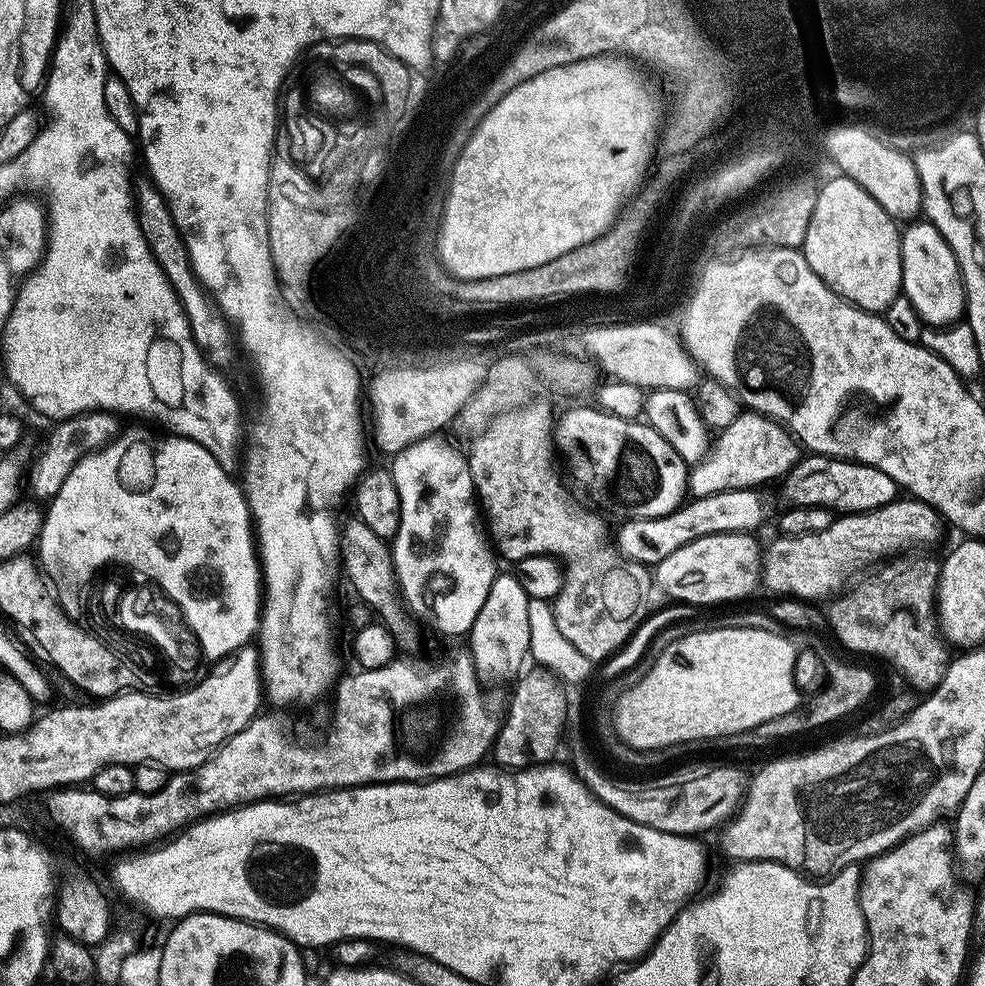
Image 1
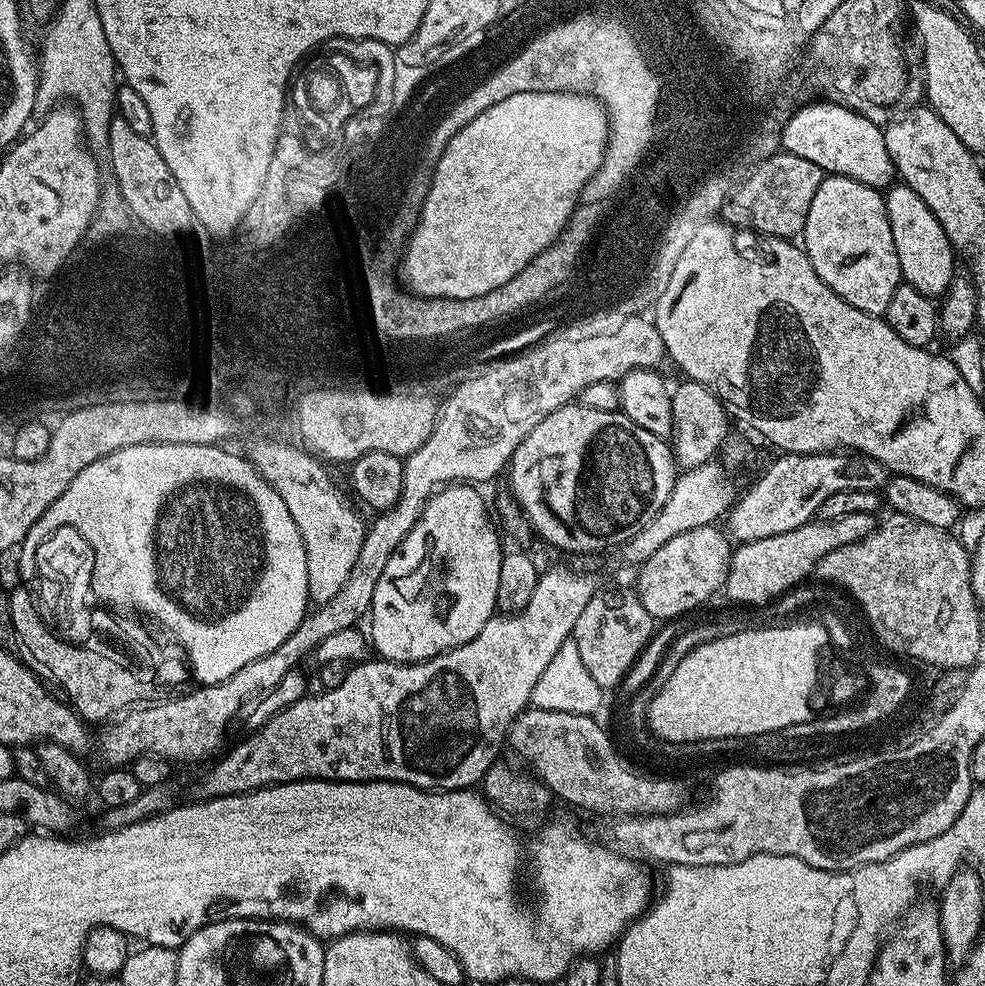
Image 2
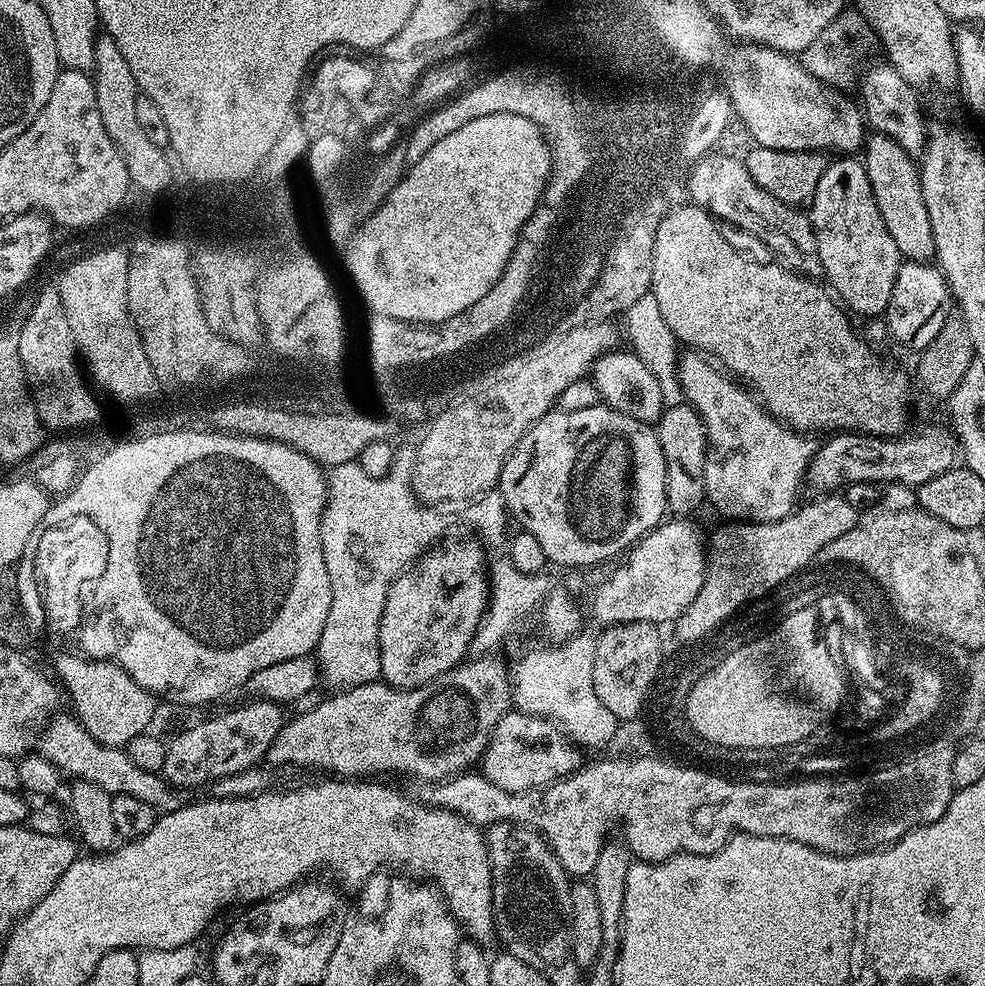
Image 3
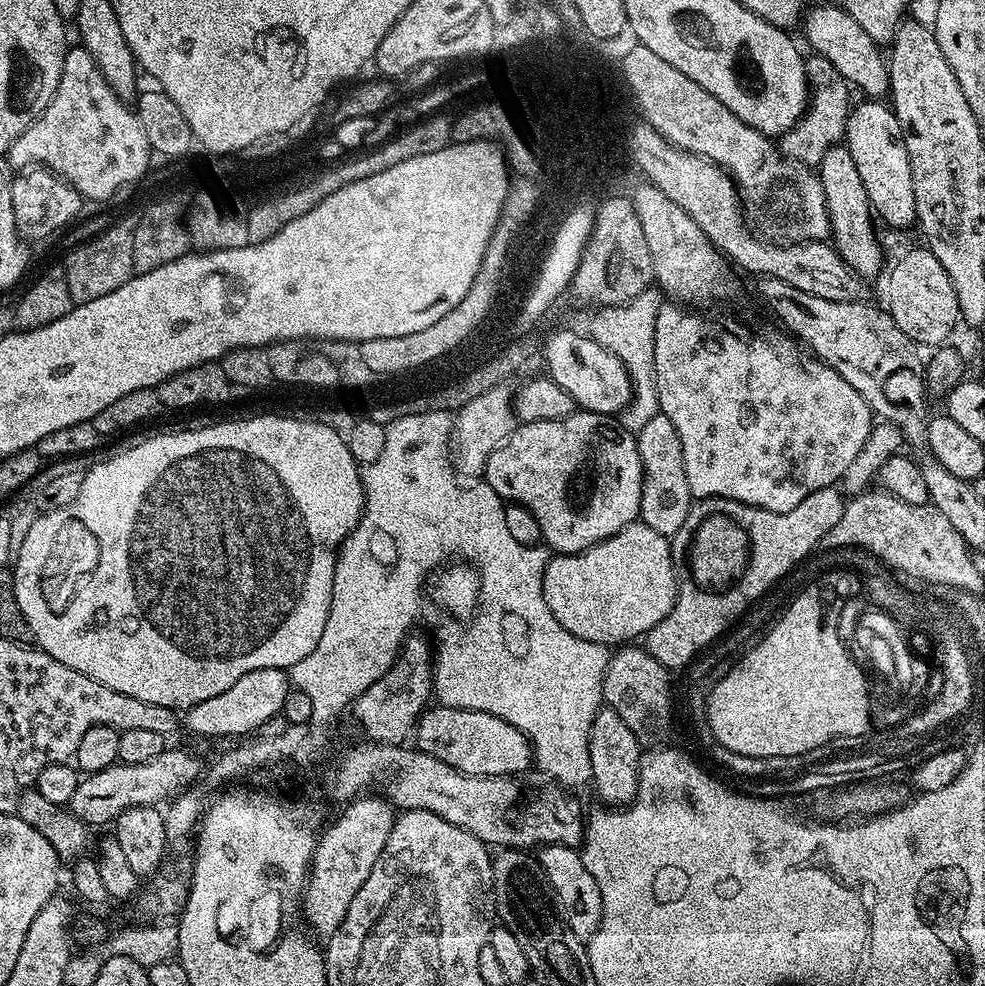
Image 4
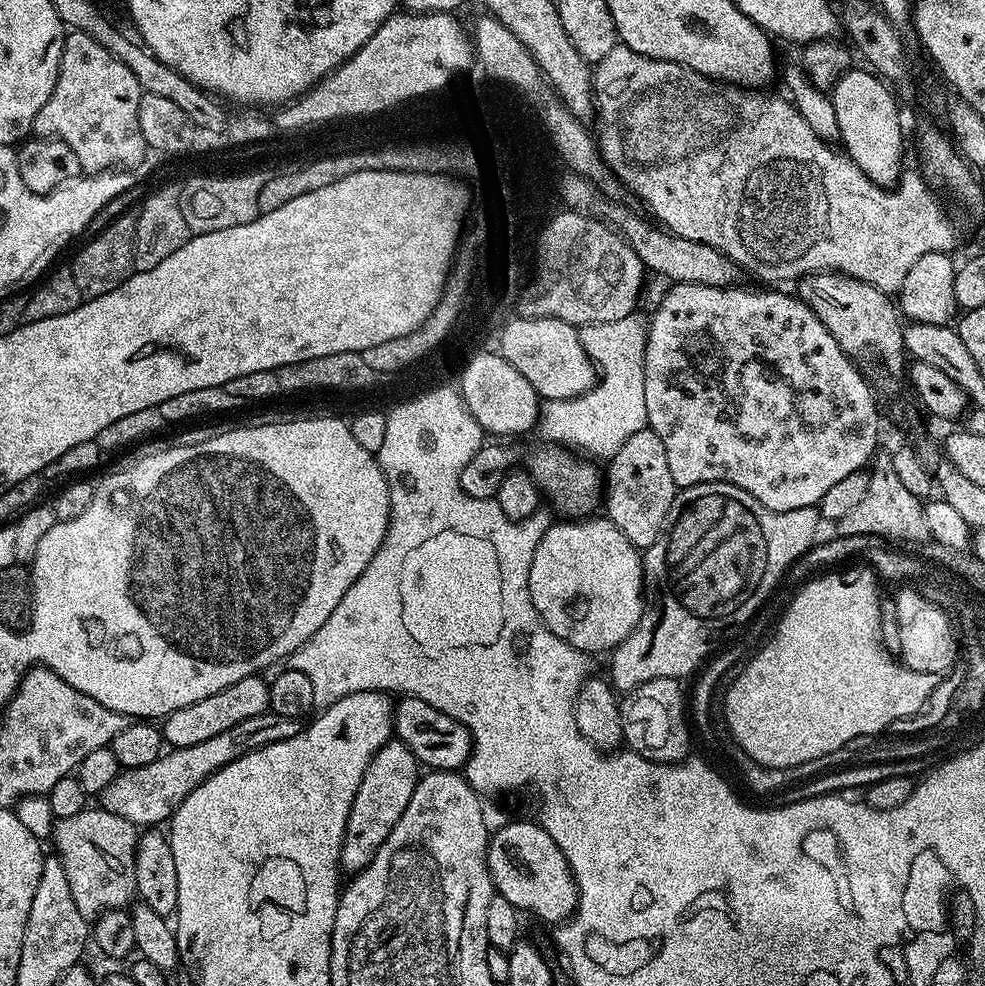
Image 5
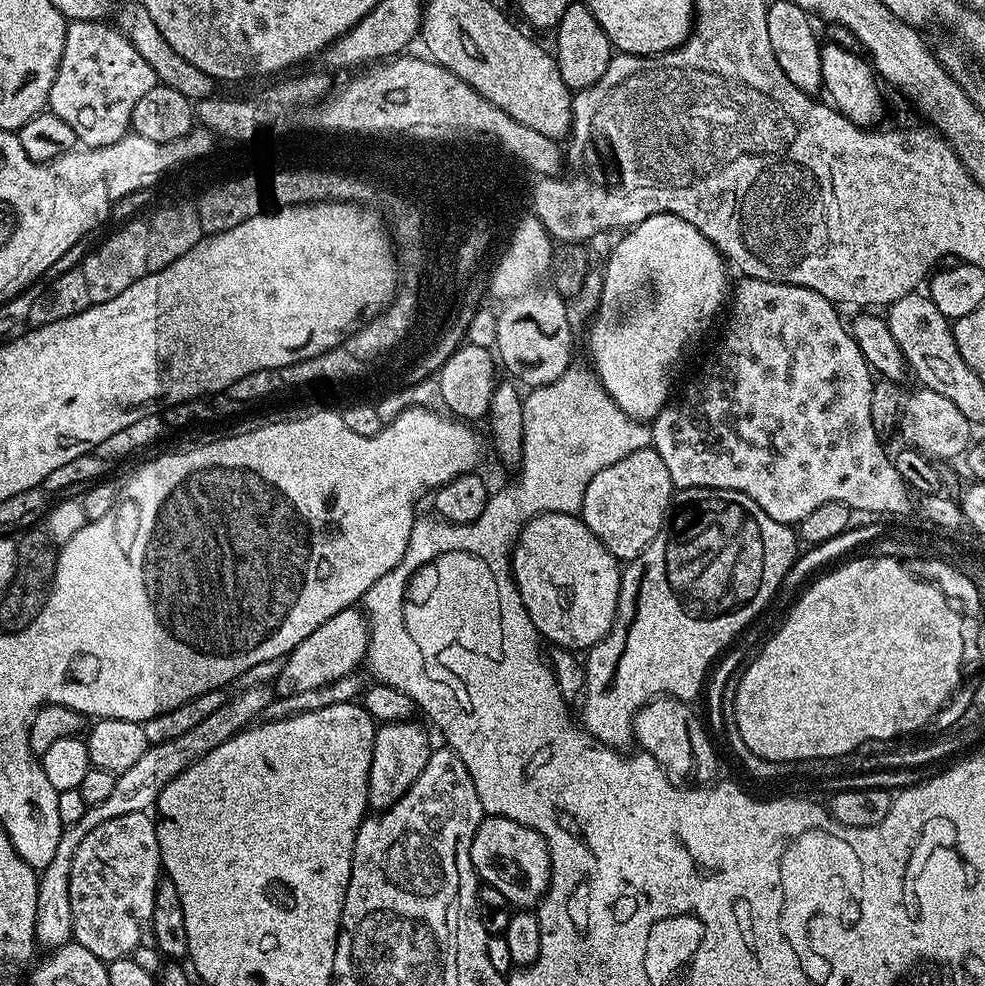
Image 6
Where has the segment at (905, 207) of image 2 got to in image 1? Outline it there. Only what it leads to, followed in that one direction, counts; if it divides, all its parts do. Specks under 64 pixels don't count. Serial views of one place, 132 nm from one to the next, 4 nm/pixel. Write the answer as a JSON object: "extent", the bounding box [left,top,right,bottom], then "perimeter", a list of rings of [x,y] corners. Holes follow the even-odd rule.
{"extent":[900,218,965,326],"perimeter":[[[920,218],[909,223],[900,233],[900,253],[902,254],[902,292],[914,302],[914,310],[918,310],[920,319],[928,326],[952,326],[956,320],[965,315],[964,279],[960,276],[960,267],[956,261],[954,250],[942,238],[942,234],[929,224],[927,219]]]}

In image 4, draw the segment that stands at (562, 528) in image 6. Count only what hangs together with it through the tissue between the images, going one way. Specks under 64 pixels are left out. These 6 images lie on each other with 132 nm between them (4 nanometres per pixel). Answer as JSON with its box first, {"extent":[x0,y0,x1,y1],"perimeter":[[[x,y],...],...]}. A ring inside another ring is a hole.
{"extent":[544,522,676,646],"perimeter":[[[633,522],[618,534],[590,546],[585,552],[556,554],[544,565],[544,597],[550,614],[578,638],[609,646],[624,646],[635,636],[643,637],[670,610],[676,601],[676,566],[672,563],[669,537],[650,530],[650,526]]]}

